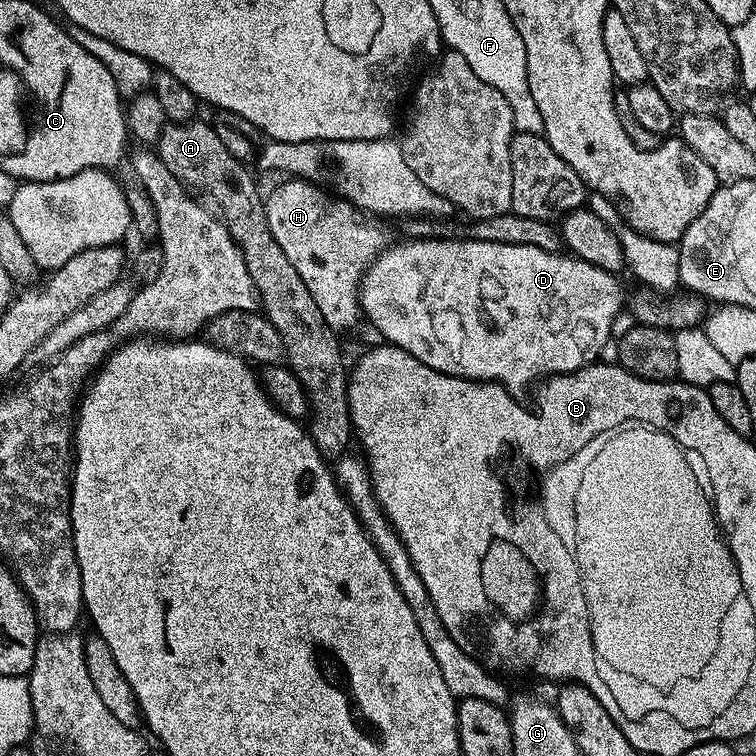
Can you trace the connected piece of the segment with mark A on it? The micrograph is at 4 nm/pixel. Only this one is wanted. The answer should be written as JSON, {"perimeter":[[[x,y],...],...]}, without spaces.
{"perimeter":[[[193,118],[186,124],[165,124],[154,148],[166,170],[170,170],[181,184],[216,199],[219,215],[242,250],[242,258],[246,258],[250,278],[254,278],[254,286],[260,295],[263,315],[282,338],[287,367],[308,392],[310,419],[306,427],[314,446],[318,446],[326,458],[345,455],[349,451],[348,443],[353,443],[354,429],[348,405],[350,372],[347,367],[344,369],[341,337],[322,318],[322,310],[318,310],[314,298],[310,298],[306,282],[298,278],[298,270],[294,270],[290,258],[282,254],[282,246],[274,242],[264,209],[265,197],[256,189],[256,180],[248,173],[249,165],[230,154],[222,146],[213,125],[203,124],[200,118]]]}

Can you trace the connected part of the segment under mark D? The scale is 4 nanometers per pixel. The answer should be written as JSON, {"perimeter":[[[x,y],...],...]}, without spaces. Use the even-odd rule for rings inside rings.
{"perimeter":[[[471,238],[453,239],[405,239],[405,244],[393,243],[384,249],[366,271],[360,280],[360,310],[367,323],[381,331],[383,339],[395,348],[406,350],[418,358],[426,366],[438,370],[442,374],[457,376],[463,380],[478,380],[491,382],[505,388],[512,396],[520,398],[522,394],[537,382],[549,376],[561,376],[573,372],[586,365],[599,361],[602,346],[613,339],[612,327],[620,316],[620,311],[626,308],[626,292],[620,285],[620,276],[615,272],[607,272],[585,260],[577,260],[571,254],[563,251],[547,252],[538,250],[538,246],[510,246],[506,242],[486,242]]]}

